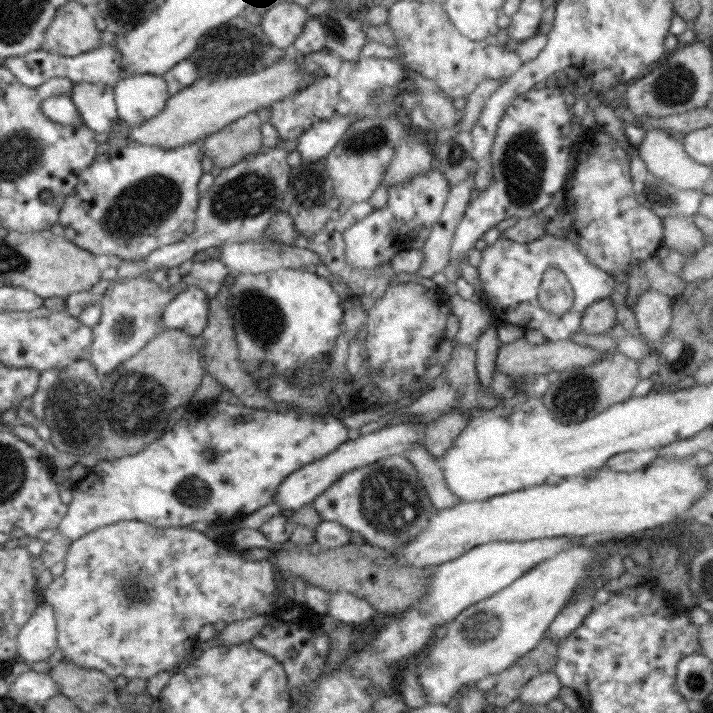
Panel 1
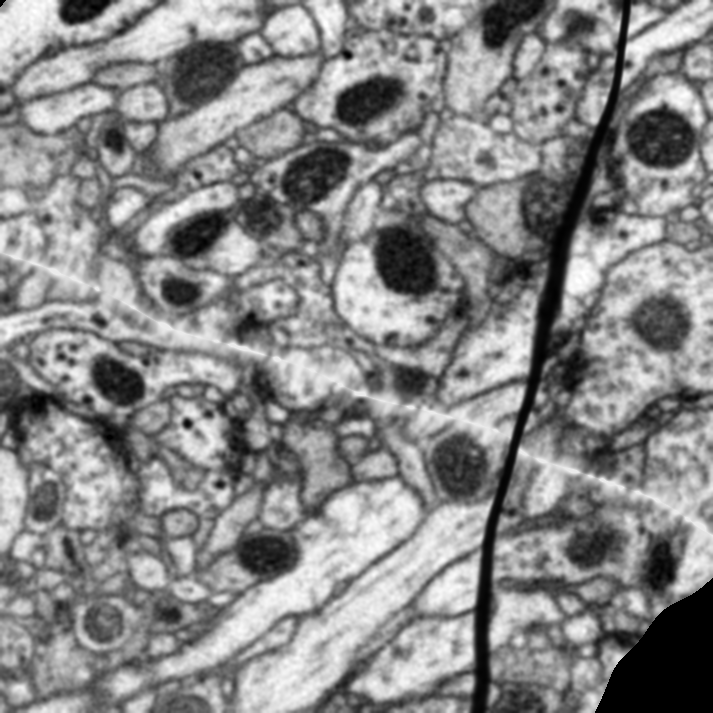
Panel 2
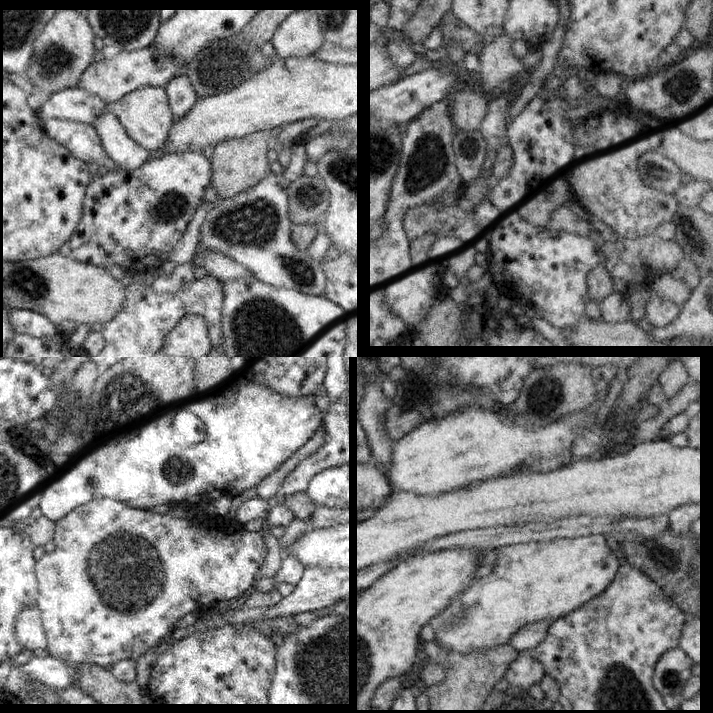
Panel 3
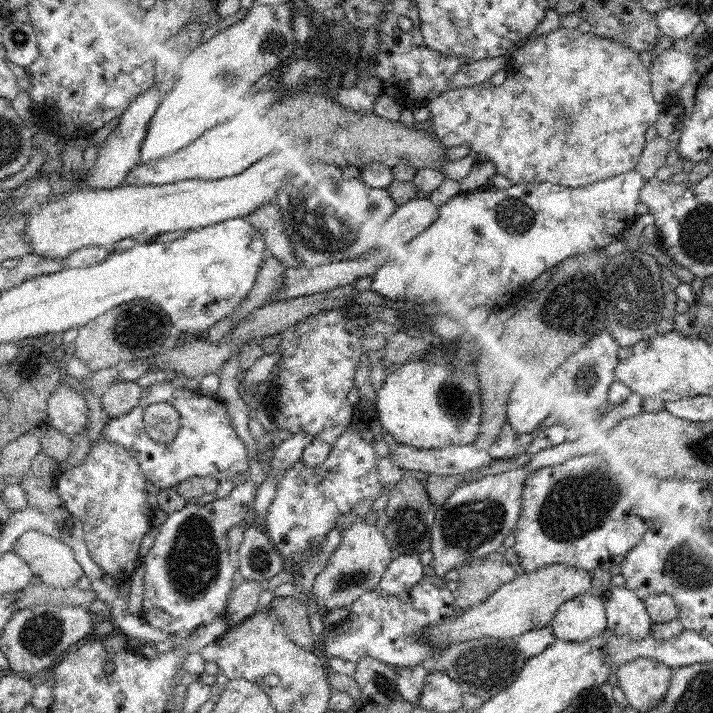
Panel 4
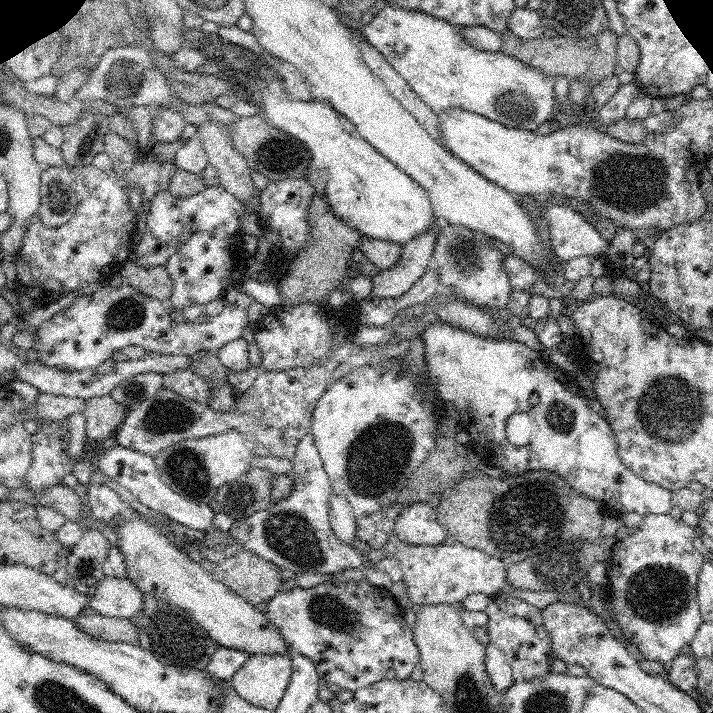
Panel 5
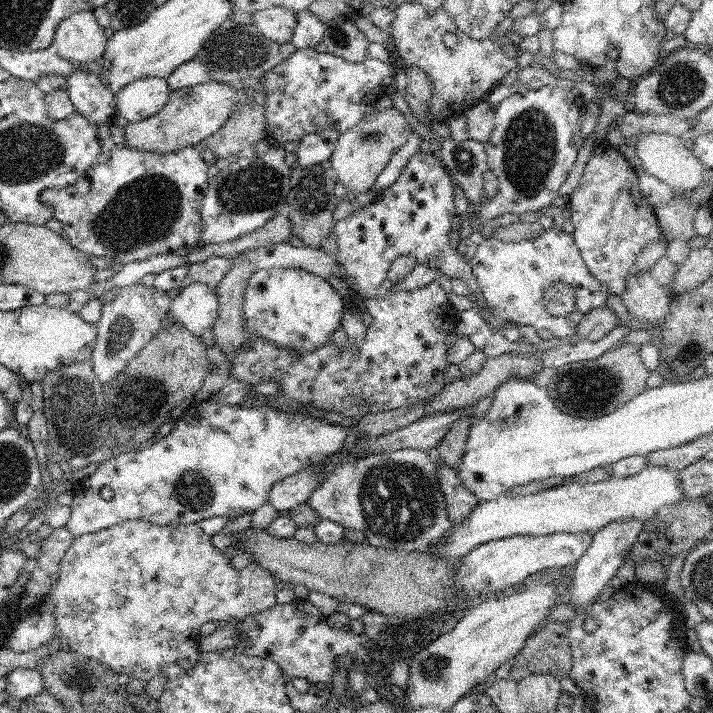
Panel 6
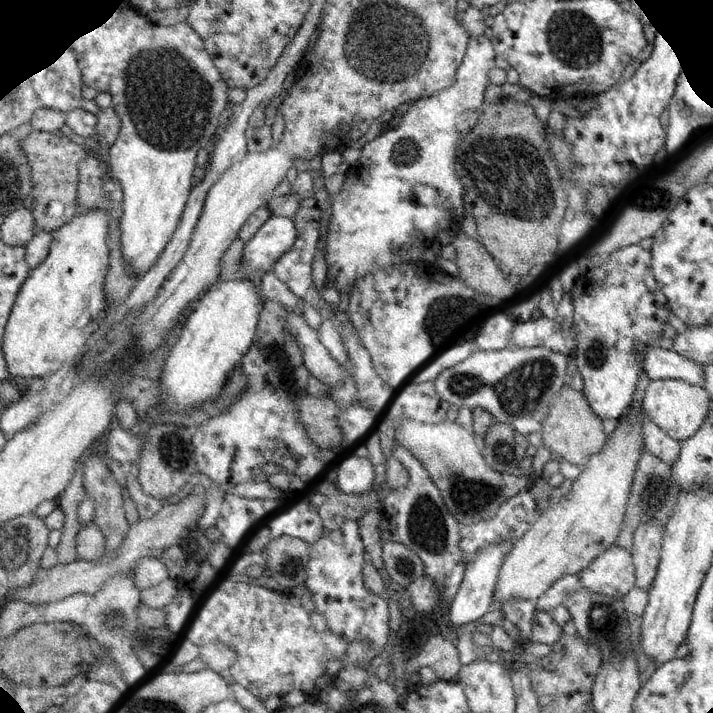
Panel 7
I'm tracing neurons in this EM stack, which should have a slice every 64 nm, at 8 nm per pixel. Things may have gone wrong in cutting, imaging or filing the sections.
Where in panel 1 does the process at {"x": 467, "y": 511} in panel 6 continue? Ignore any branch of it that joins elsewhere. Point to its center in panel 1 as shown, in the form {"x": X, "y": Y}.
{"x": 430, "y": 471}

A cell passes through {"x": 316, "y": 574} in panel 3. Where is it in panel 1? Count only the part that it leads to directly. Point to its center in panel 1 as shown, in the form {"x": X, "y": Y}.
{"x": 347, "y": 608}

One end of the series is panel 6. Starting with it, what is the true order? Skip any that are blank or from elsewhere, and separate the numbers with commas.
6, 4, 1, 2, 5, 3, 7

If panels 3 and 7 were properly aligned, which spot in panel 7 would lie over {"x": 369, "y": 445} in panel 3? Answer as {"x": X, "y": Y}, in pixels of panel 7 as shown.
{"x": 273, "y": 303}

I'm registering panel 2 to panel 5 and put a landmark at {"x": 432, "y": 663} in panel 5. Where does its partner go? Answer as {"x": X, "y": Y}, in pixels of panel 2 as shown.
{"x": 459, "y": 59}

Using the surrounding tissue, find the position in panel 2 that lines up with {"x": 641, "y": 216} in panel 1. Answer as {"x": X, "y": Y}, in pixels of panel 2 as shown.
{"x": 71, "y": 498}

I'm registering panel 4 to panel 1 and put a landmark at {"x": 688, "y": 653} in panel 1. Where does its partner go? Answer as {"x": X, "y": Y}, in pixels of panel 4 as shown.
{"x": 28, "y": 67}

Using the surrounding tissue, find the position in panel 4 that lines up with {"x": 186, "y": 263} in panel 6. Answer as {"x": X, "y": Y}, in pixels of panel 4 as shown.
{"x": 533, "y": 453}

